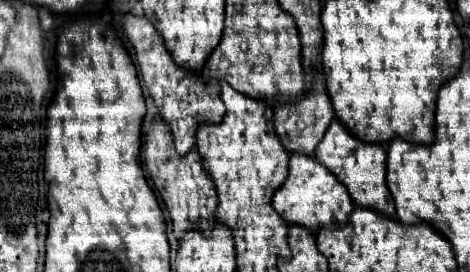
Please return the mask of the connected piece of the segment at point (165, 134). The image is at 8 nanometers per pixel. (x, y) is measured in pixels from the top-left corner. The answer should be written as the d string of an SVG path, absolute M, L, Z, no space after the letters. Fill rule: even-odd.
M152 120L144 136L144 166L170 212L176 238L180 240L188 228L210 230L214 224L218 196L214 180L208 174L208 170L204 170L204 160L198 154L198 150L192 148L186 156L180 156L172 144L172 132L162 120Z

